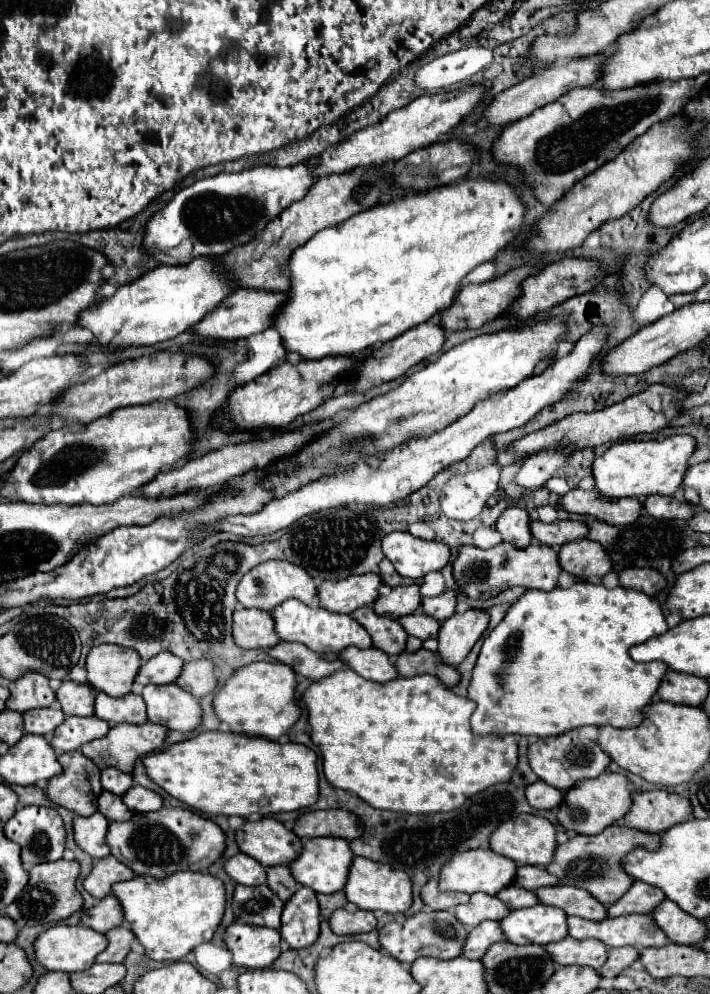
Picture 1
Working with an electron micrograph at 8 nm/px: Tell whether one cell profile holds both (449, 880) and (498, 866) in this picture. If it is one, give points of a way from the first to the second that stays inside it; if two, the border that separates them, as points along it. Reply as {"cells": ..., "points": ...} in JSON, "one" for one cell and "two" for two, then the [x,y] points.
{"cells":"one","points":[[488,874]]}

